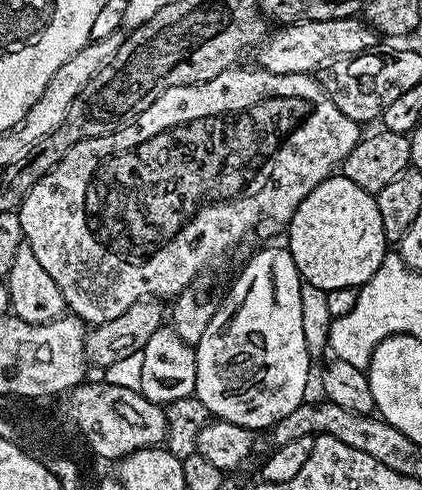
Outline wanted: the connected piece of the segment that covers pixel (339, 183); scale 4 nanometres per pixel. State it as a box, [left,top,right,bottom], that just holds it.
[288,173,388,292]

